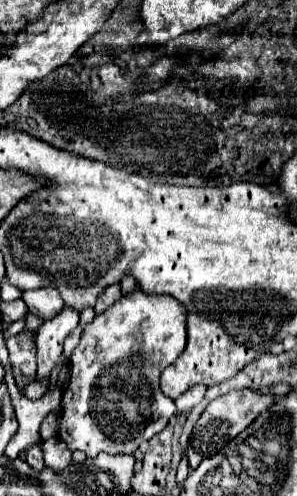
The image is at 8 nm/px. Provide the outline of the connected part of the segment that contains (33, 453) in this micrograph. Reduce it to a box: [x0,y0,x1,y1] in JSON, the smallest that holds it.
[24,441,44,469]

